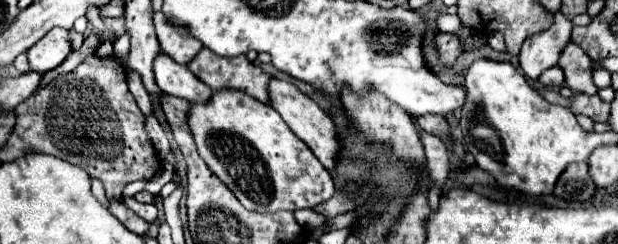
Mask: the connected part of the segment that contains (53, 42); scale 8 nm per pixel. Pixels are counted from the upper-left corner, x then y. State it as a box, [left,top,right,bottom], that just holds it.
[26,29,70,73]

